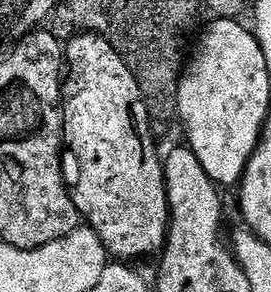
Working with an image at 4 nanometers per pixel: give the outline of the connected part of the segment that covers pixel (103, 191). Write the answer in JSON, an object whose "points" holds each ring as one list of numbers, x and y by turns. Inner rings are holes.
{"points":[[86,30,80,31,78,34,70,37,65,44,66,49,66,63,73,70,75,76,71,76,71,86,67,87,66,99,66,117,63,121,63,138,68,149,75,151,75,156,79,159,79,181,74,181,73,195,75,197,75,205,79,211,80,217,90,227,95,229,98,233,108,253,116,261,119,262,135,262,131,260,139,260,142,256,151,256,162,253,167,243,167,233,171,222,171,205,167,203,167,181,163,175,164,161,161,159,160,153,151,149,151,140,148,139,147,131,134,131,132,129,133,121,135,121,135,103,141,95,139,91,139,82,135,77,135,73,131,67,123,60,123,55,118,52,107,41,104,36,100,36,98,32,88,32]]}

